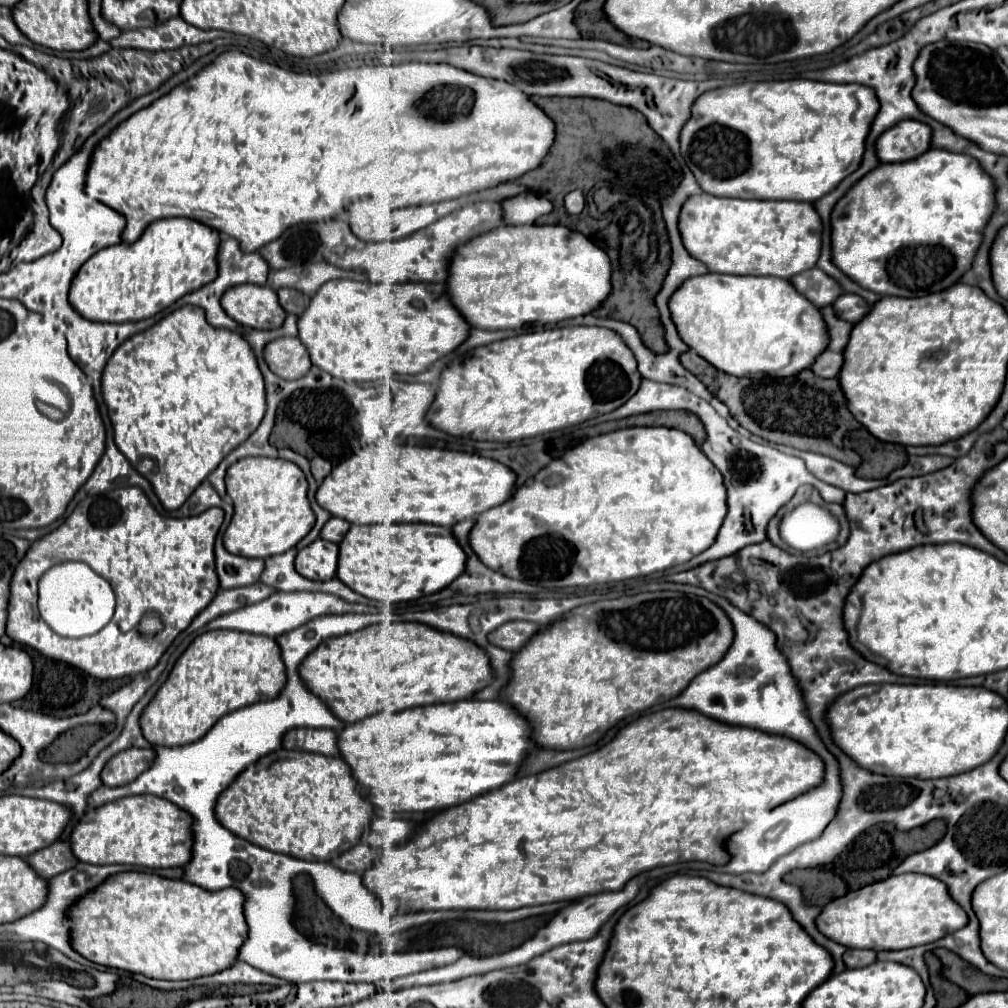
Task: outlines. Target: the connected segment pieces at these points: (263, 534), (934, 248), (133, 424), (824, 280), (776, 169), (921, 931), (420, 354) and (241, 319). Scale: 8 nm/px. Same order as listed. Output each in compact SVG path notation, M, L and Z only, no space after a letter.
M245 457L227 469L225 485L227 485L227 495L233 501L235 513L233 513L229 527L225 529L223 545L233 555L265 559L271 555L285 553L287 549L295 547L313 527L315 517L313 517L313 511L309 509L309 501L307 501L307 479L305 479L303 471L297 465L293 465L291 461L271 459L271 457Z
M929 149L917 159L905 161L905 163L885 163L871 169L867 175L863 175L843 197L837 201L837 205L831 211L831 261L837 265L849 279L859 283L863 289L869 289L879 295L897 295L897 297L923 297L929 293L943 291L957 283L957 279L969 269L973 261L973 253L977 251L977 245L981 243L981 233L989 221L989 213L993 213L993 181L989 181L987 173L981 173L977 161L973 157L965 157L961 153L949 153L945 149Z
M187 305L187 307L181 307L181 309L173 311L171 315L161 319L157 325L153 325L147 331L137 333L137 335L129 337L125 343L121 343L115 349L115 353L109 357L109 361L107 361L107 365L103 369L101 389L103 389L103 401L105 401L107 409L109 409L109 419L113 423L115 445L129 459L129 463L153 485L155 495L159 497L161 505L167 511L179 509L189 499L193 489L221 463L221 459L225 455L229 455L237 445L241 445L257 429L257 425L261 423L261 419L265 415L265 383L263 383L261 371L257 369L257 359L255 359L249 343L241 335L237 335L237 333L233 333L229 329L215 329L215 327L211 327L205 321L203 309L195 307L195 305Z
M817 267L795 275L791 283L803 297L807 297L817 307L831 305L843 293L837 281L833 281L833 277L829 277L827 273L821 273L821 269Z
M809 79L745 81L699 95L679 135L681 155L701 189L709 195L739 199L817 201L853 173L863 157L869 125L877 115L877 97L865 85L837 85Z
M893 875L829 901L817 915L817 929L831 941L855 949L907 949L933 943L965 927L965 911L951 901L947 887L929 875Z
M333 279L319 287L309 307L297 321L299 339L307 347L311 363L343 381L377 381L387 373L423 373L439 357L451 353L469 335L469 323L451 305L447 287L441 283L369 283Z
M235 285L223 293L221 307L231 319L253 329L277 329L285 321L277 293L267 285Z

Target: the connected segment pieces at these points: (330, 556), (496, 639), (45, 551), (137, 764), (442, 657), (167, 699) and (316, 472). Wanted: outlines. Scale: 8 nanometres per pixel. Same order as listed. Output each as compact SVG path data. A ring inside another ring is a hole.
M317 539L303 547L295 557L295 569L305 579L327 581L335 577L337 569L337 545L331 541Z
M509 621L501 627L497 627L495 631L491 631L487 635L489 643L493 643L495 647L501 647L505 651L515 653L517 649L521 649L521 645L525 645L525 641L529 641L529 637L533 637L537 633L537 625L529 623L529 621Z
M121 487L97 497L85 497L55 531L33 541L15 567L5 633L15 643L33 647L43 657L63 661L97 679L119 679L153 669L171 641L219 591L213 569L213 543L221 523L223 509L219 507L195 517L163 517L137 487ZM61 561L87 563L111 583L117 595L113 621L93 637L59 637L37 615L37 581L45 569ZM147 613L157 613L163 629L149 639L131 635L131 629L137 629Z
M125 749L111 757L107 765L101 771L101 781L107 787L119 787L125 783L131 783L141 775L145 769L149 769L149 763L153 763L155 753L153 749Z
M375 623L349 635L325 639L305 657L305 661L301 661L299 677L337 719L355 723L379 711L397 713L409 707L471 699L479 689L489 685L493 673L489 673L489 659L477 645L469 645L469 641L461 641L451 633L437 631L423 623Z
M207 631L199 635L175 661L167 681L159 687L155 697L143 709L139 717L141 733L151 745L187 745L199 741L217 719L223 715L241 709L245 705L275 699L285 685L285 667L279 655L279 647L271 637L265 635L249 635L241 631Z
M323 457L311 459L311 473L317 483L321 483L325 479L325 473L329 473L329 469L331 469L331 463L327 459L323 459Z

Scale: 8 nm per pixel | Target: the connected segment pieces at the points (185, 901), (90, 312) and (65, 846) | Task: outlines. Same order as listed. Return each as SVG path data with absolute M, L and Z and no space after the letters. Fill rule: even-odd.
M117 873L69 907L69 943L79 955L105 967L171 981L205 977L235 963L237 949L241 947L241 941L245 941L245 917L241 913L243 901L239 889L205 891L187 881L163 879L153 873Z
M185 217L153 221L153 225L149 225L135 243L117 243L109 249L101 249L85 261L71 281L69 303L73 303L71 307L85 319L99 323L125 323L151 317L175 303L179 297L201 289L217 277L217 249L219 233L205 229L205 225L197 225L197 221L189 221Z
M57 841L49 847L43 847L31 855L27 855L25 861L43 879L55 877L57 873L63 873L65 869L71 869L77 863L67 841Z

